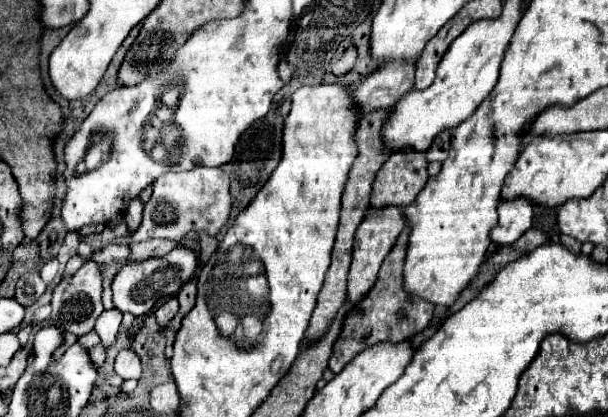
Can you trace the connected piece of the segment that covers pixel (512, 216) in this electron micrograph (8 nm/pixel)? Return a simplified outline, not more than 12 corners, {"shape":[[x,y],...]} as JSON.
{"shape":[[525,199],[501,201],[491,231],[497,247],[517,241],[533,223]]}

